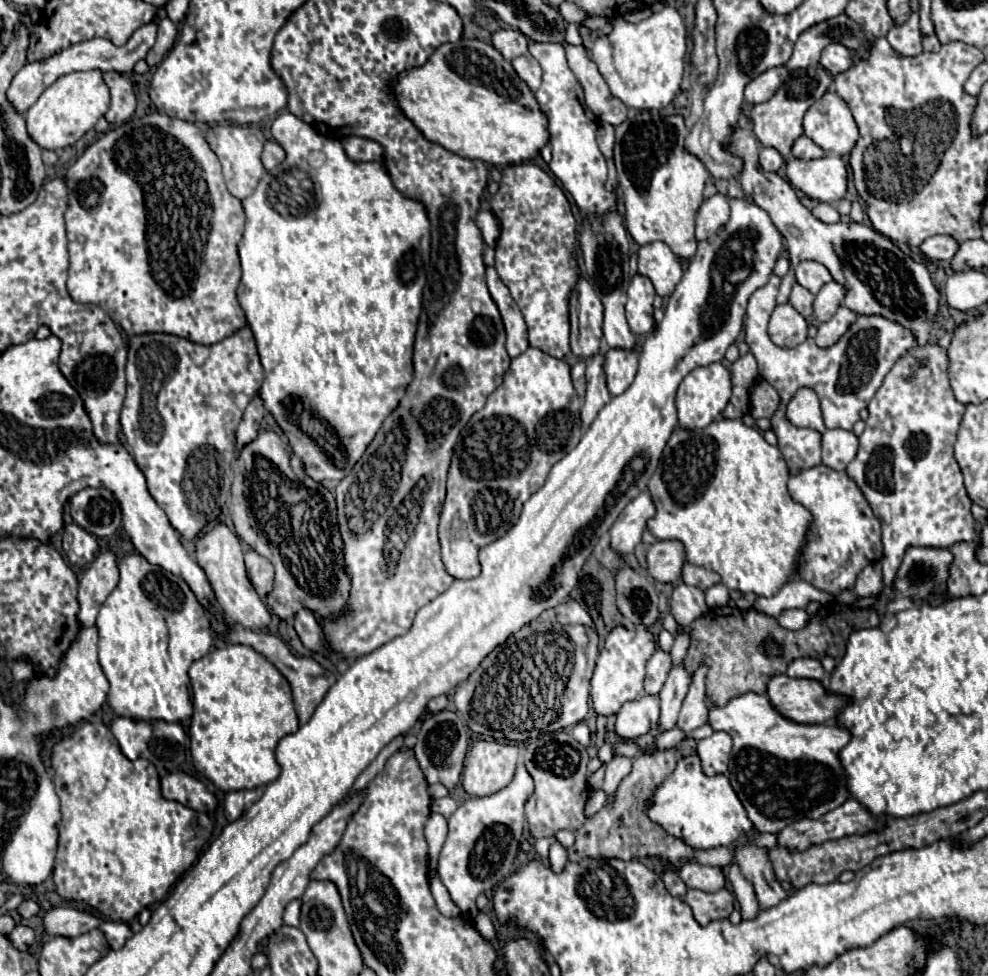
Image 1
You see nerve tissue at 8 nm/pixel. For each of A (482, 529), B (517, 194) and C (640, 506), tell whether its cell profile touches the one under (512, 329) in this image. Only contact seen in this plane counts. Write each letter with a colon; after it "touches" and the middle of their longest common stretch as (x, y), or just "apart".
A: touches (521, 353)
B: touches (515, 303)
C: apart

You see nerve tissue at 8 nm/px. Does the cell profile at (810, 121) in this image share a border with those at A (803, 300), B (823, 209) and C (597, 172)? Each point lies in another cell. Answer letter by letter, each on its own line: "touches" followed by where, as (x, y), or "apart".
A: apart
B: apart
C: apart

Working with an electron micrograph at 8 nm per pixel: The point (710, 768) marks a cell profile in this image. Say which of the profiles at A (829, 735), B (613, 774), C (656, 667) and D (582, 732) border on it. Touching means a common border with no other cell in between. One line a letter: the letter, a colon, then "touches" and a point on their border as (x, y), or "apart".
A: touches (731, 747)
B: apart
C: apart
D: apart

